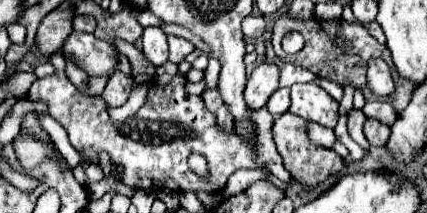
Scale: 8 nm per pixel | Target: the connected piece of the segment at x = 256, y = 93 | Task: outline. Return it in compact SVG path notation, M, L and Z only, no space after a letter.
M276 63L256 65L244 91L244 99L248 107L254 107L254 109L264 107L270 95L278 89L278 77L280 77L280 67Z

